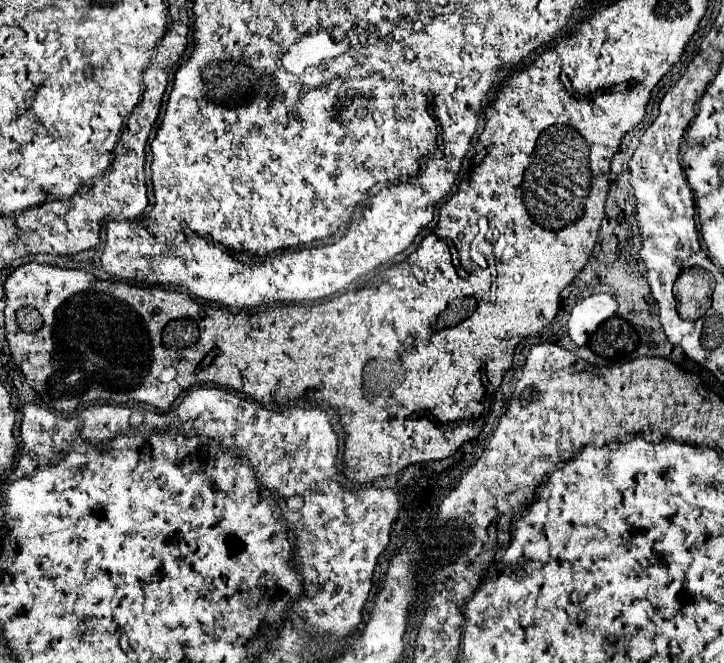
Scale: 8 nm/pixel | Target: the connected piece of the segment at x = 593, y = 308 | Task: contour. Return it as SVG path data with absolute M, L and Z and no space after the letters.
M594 294L604 298L584 298L572 308L570 320L568 320L568 334L576 346L584 346L588 342L588 336L610 316L616 314L618 302L612 294Z

